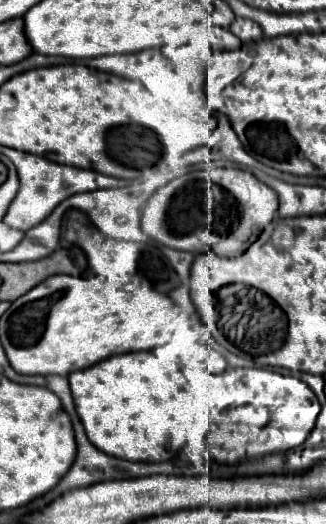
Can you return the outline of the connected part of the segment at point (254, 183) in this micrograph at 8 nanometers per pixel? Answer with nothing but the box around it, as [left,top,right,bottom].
[142,168,278,256]

